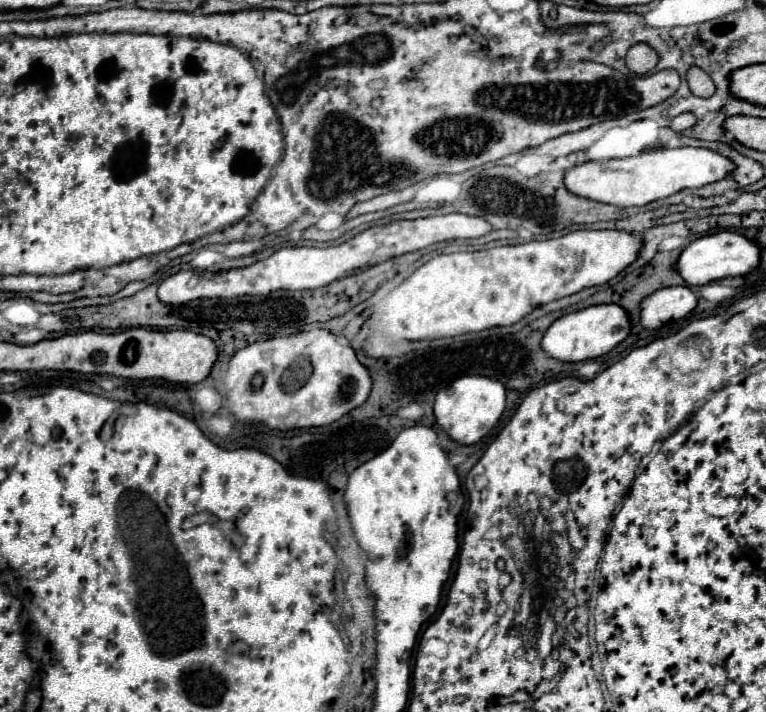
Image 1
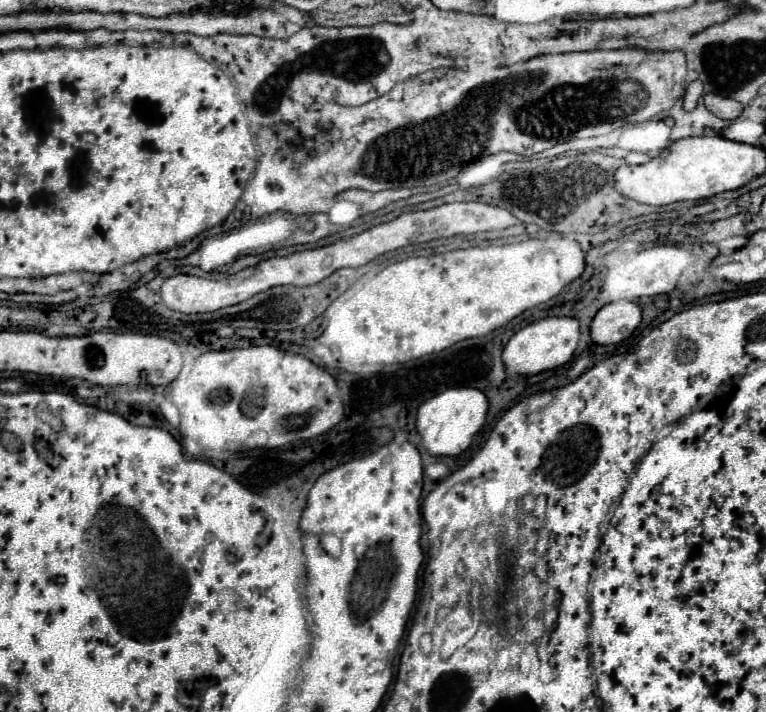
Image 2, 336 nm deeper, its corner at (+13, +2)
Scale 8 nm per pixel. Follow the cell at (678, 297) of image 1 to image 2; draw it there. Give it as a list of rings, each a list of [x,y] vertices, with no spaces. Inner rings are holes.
[[[620,300],[606,304],[598,310],[590,324],[590,338],[594,344],[618,344],[626,340],[642,320],[642,312],[638,304]]]

